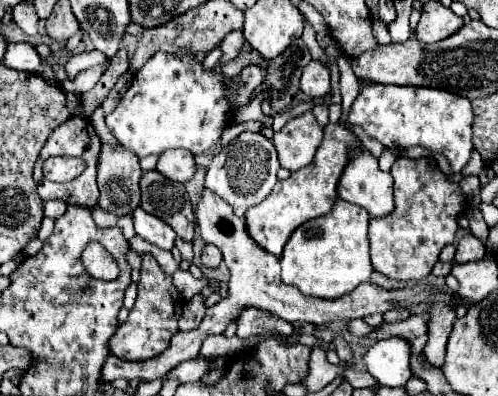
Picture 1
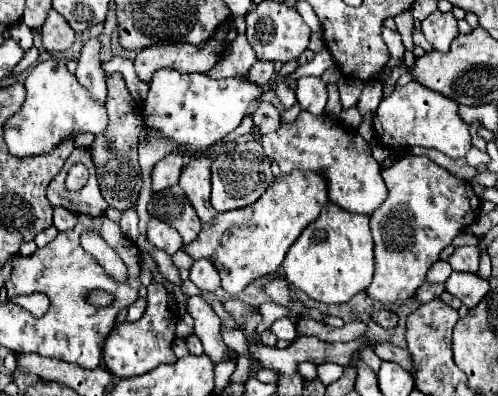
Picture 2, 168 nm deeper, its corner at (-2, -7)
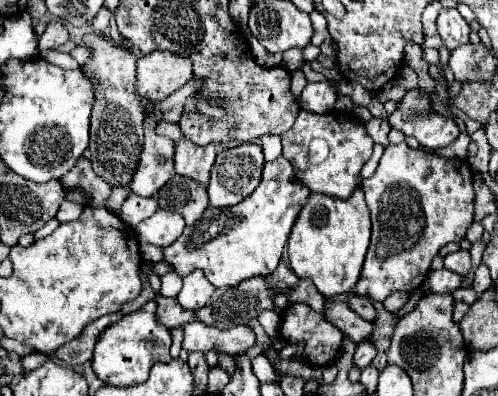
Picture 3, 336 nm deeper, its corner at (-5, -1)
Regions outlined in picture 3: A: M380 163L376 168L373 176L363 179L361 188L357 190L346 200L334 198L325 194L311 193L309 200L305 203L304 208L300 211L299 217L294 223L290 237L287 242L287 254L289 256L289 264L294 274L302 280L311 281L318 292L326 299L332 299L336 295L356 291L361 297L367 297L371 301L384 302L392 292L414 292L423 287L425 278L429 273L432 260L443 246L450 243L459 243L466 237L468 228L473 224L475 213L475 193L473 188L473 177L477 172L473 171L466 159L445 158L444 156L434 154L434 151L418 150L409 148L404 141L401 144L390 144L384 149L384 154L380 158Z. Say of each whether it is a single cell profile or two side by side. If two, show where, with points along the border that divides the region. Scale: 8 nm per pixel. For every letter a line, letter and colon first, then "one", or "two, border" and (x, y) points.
A: two, border (361, 188), (369, 211), (370, 241), (361, 266), (359, 278), (353, 290)

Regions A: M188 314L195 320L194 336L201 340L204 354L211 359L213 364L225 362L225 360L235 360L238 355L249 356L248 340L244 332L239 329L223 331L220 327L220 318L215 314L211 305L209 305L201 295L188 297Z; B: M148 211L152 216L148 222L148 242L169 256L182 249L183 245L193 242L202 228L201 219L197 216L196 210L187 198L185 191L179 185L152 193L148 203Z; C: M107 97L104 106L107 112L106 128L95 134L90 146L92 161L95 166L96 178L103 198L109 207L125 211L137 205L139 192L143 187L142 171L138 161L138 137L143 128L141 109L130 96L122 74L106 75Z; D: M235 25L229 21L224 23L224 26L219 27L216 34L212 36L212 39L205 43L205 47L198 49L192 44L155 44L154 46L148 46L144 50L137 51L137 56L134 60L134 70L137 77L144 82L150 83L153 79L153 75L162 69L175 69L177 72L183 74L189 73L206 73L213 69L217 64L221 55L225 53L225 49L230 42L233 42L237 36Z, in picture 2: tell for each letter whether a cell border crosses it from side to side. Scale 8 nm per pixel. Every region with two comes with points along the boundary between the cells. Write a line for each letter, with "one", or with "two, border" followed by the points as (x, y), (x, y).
A: two, border (222, 332), (221, 337), (224, 343), (238, 354)
B: two, border (151, 217), (157, 217), (168, 223), (180, 235), (183, 244)
C: one
D: one

